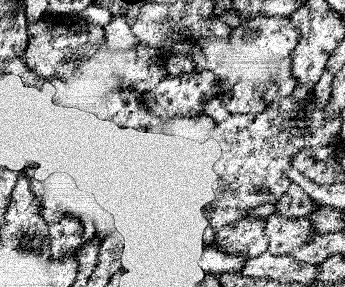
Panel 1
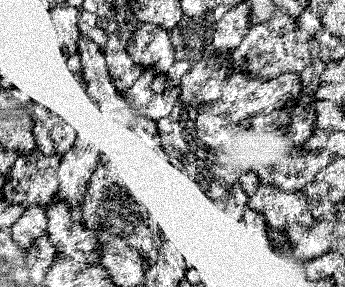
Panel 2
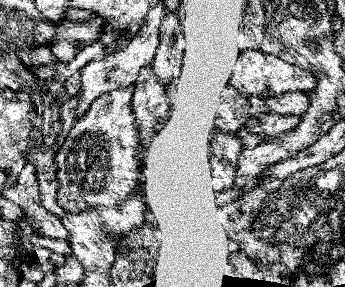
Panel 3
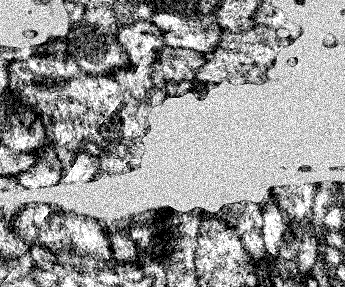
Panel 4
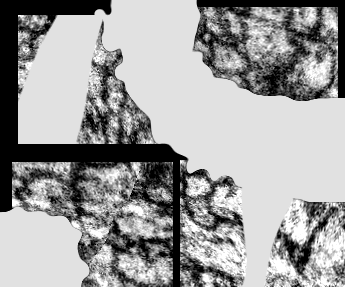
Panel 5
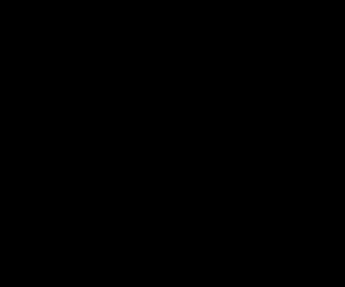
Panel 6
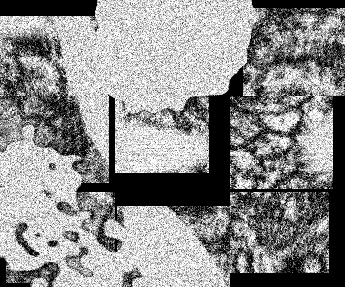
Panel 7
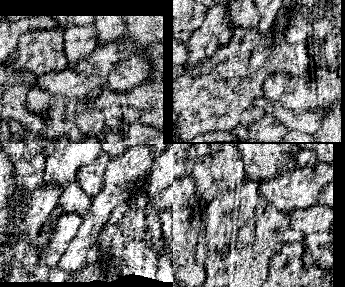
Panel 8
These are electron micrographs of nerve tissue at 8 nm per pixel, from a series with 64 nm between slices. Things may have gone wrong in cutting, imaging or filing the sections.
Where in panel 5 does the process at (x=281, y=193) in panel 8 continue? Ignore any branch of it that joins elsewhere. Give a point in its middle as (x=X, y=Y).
(x=145, y=220)

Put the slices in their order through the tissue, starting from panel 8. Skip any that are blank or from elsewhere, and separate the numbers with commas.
8, 1, 4, 5, 2, 7, 3

